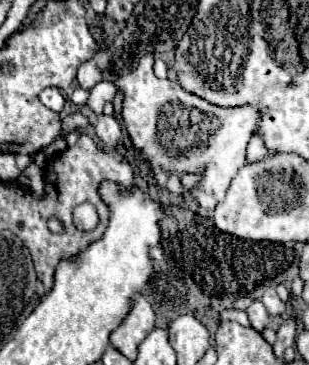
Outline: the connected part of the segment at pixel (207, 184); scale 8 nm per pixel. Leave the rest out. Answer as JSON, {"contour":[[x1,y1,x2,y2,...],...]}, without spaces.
{"contour":[[147,53,139,59,137,69,129,77,119,79,123,89,123,121,135,149,143,151,155,169,155,181,165,187,169,173,201,171,201,187,193,189,193,199,203,209,215,209,225,197,231,179,247,163,247,143,257,131,261,113,251,105,219,107,189,91,175,79,159,79,153,73,155,55]]}

